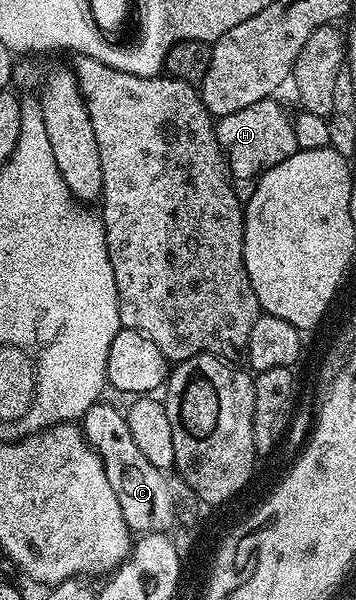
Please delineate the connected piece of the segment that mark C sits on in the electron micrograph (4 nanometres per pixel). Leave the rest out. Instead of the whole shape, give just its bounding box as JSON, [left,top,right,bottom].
[80,400,175,534]

